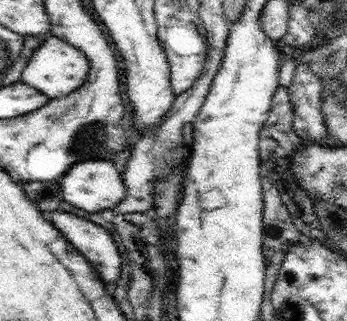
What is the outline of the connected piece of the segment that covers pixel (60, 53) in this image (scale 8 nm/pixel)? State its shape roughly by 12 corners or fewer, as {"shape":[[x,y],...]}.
{"shape":[[50,33],[21,81],[54,99],[87,82],[86,54]]}

